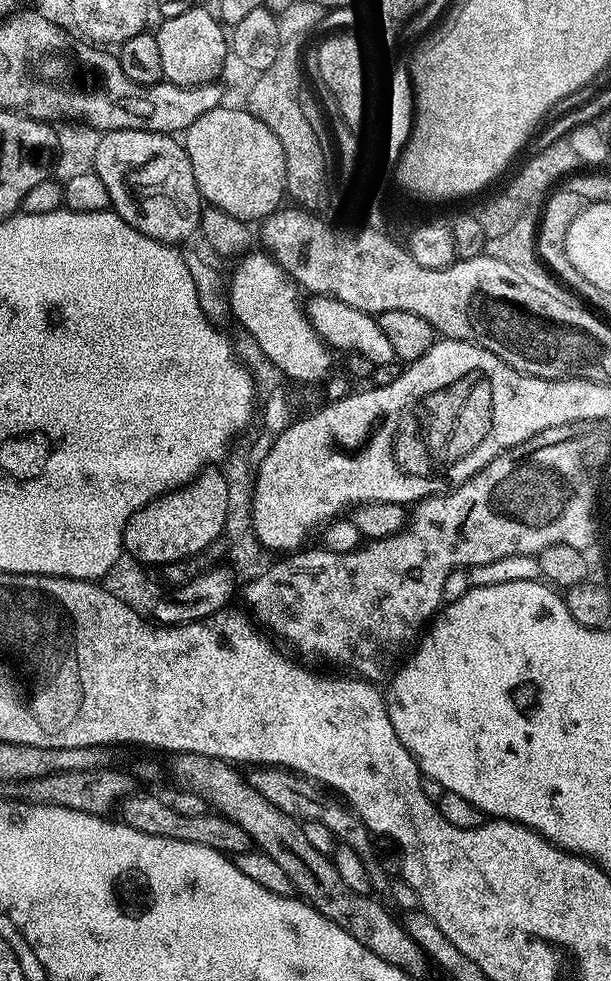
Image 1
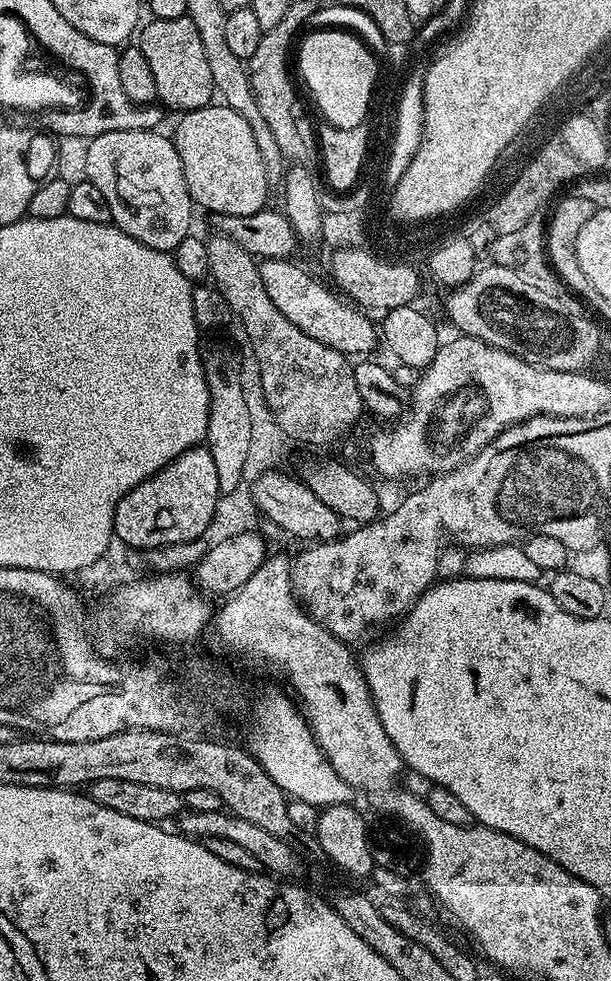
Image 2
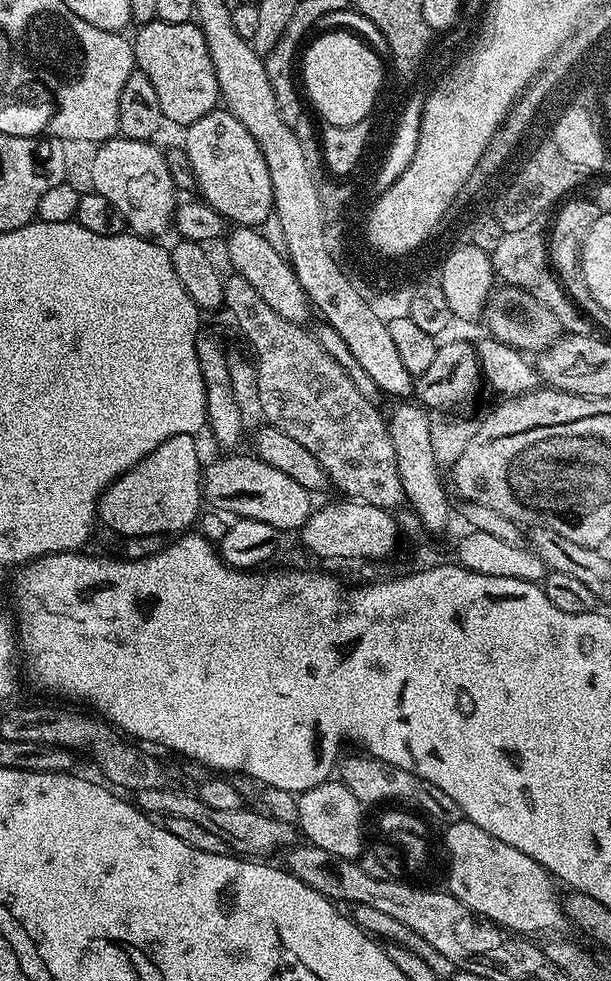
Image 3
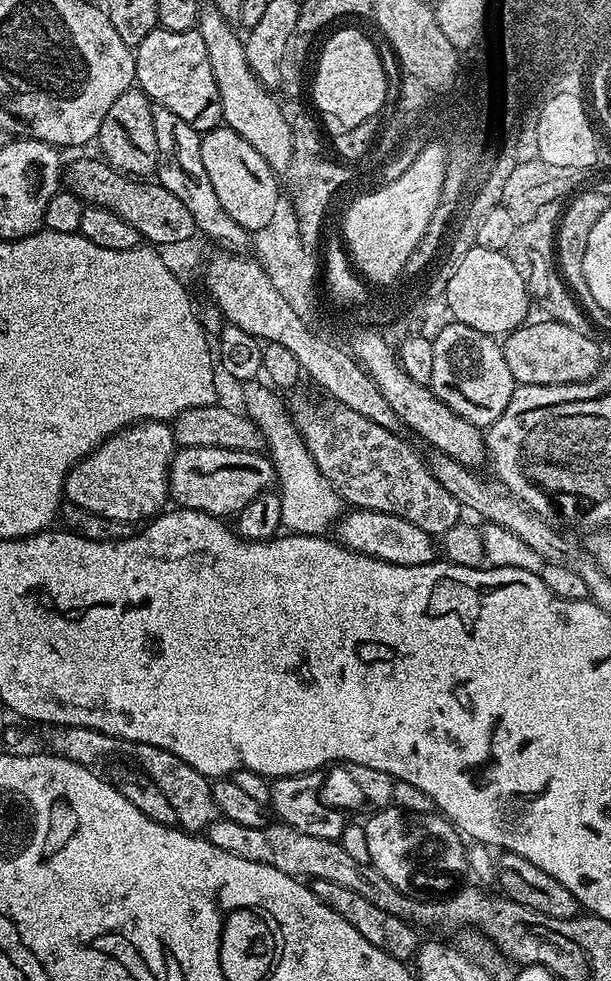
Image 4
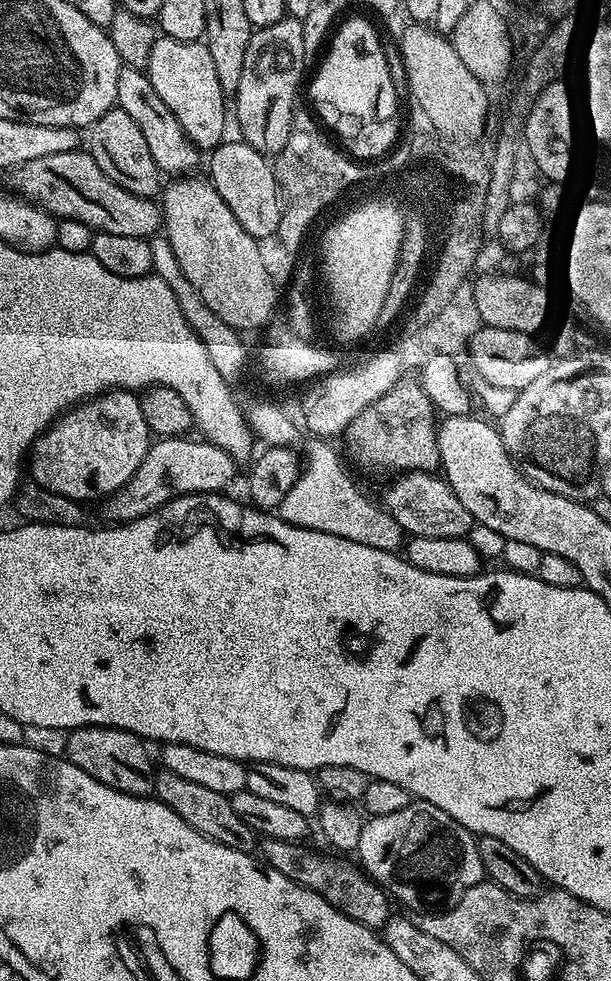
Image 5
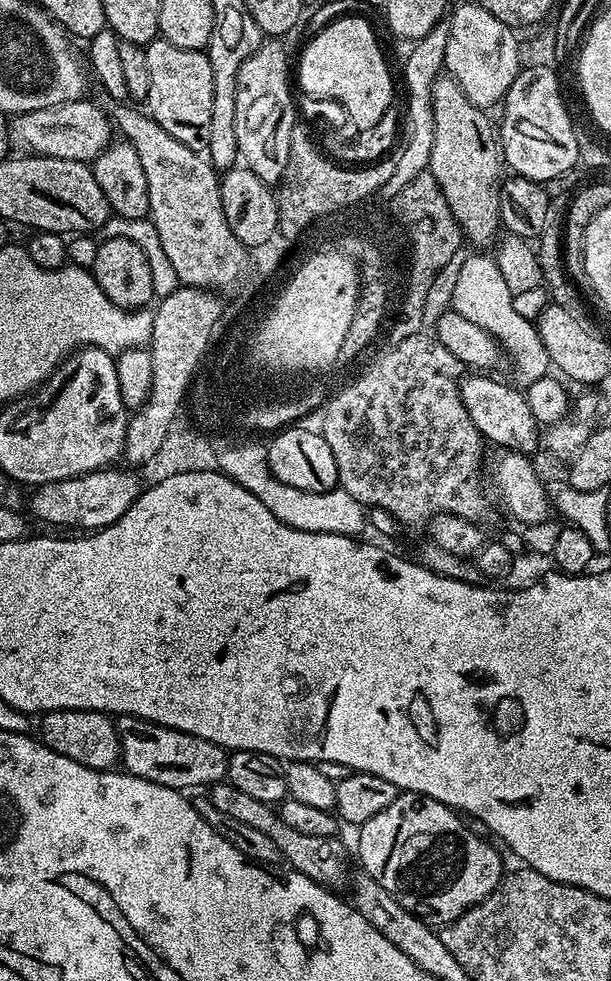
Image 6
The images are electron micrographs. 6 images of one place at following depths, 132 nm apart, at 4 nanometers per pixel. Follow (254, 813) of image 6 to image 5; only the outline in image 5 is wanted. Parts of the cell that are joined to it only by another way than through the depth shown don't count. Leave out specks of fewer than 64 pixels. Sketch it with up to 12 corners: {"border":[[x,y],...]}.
{"border":[[264,840],[267,867],[373,930],[388,893],[348,858]]}

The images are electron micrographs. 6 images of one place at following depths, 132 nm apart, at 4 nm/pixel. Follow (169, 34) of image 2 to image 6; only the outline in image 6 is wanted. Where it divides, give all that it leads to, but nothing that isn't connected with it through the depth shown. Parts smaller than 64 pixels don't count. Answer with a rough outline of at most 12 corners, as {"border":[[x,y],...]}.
{"border":[[145,47],[146,112],[203,153],[214,74],[207,51]]}

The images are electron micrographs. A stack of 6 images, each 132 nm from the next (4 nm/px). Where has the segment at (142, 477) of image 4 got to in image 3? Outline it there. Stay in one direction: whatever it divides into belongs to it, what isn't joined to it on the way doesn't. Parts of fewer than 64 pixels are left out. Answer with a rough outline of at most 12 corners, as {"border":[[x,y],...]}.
{"border":[[197,437],[166,438],[100,493],[118,535],[180,534],[202,505]]}

